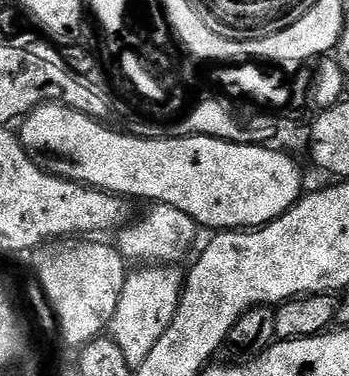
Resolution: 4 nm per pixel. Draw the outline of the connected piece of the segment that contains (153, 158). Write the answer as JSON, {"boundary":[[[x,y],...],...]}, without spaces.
{"boundary":[[[53,103],[38,105],[23,118],[18,125],[18,136],[29,157],[43,165],[48,172],[55,173],[57,177],[78,181],[81,185],[91,185],[93,189],[102,189],[125,199],[145,197],[148,203],[169,205],[178,211],[186,211],[186,215],[190,215],[190,219],[194,219],[197,226],[204,228],[205,225],[206,228],[212,229],[211,231],[243,231],[268,225],[286,211],[290,211],[290,207],[300,200],[305,188],[299,167],[284,151],[276,147],[263,143],[235,145],[234,142],[223,141],[220,137],[199,135],[146,137],[133,135],[128,131],[119,133],[116,129],[107,129],[108,127],[93,117]]]}

